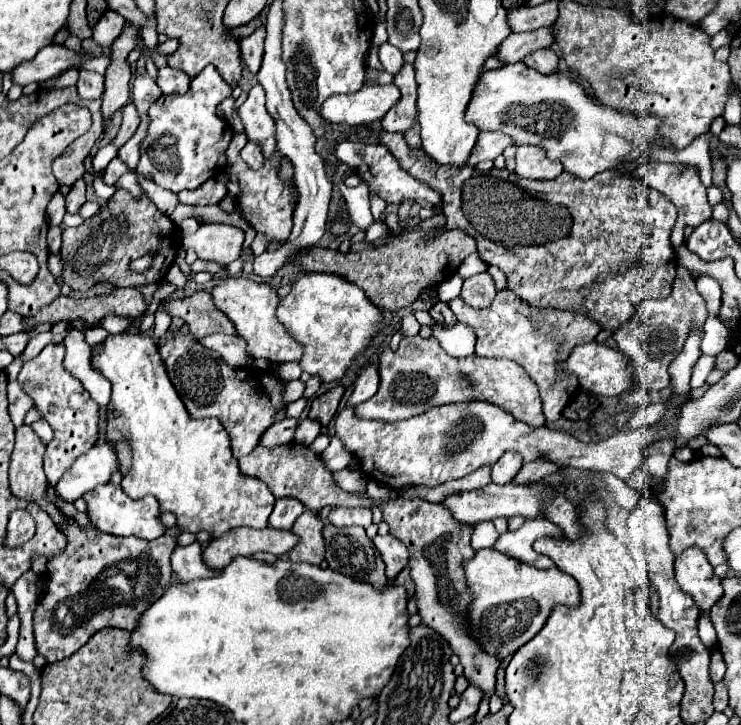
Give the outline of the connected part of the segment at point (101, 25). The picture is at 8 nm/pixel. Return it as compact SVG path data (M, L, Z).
M108 10L108 12L100 18L100 22L94 26L94 30L92 30L92 40L94 40L98 46L102 46L102 48L110 48L112 42L116 40L116 36L120 36L124 24L126 24L126 20L124 20L118 12Z

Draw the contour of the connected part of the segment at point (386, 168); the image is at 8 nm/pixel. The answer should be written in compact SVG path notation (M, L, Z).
M342 138L338 144L336 144L336 158L348 166L352 166L358 176L362 180L368 182L370 190L374 190L382 200L390 202L390 204L400 204L404 198L410 198L410 200L426 200L430 202L432 206L440 206L442 204L442 196L428 188L426 184L414 180L408 172L404 172L398 164L396 158L392 158L390 150L382 144L366 144L366 142L360 142L360 140L350 140L350 138Z

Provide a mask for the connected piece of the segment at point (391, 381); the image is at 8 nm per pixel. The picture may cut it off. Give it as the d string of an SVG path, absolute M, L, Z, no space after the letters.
M420 336L404 338L396 352L384 348L380 356L380 388L378 392L354 408L356 418L364 420L384 420L398 422L410 418L418 412L426 412L434 406L466 402L466 400L484 400L500 406L510 412L516 420L538 428L544 426L542 400L536 384L530 376L512 360L502 358L480 358L476 354L468 358L448 356L436 338L424 340Z

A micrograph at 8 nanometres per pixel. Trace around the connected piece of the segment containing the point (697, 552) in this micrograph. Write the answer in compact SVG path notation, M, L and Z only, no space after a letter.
M688 548L674 562L674 574L680 588L690 594L702 612L710 612L722 596L720 578L712 572L700 548Z

